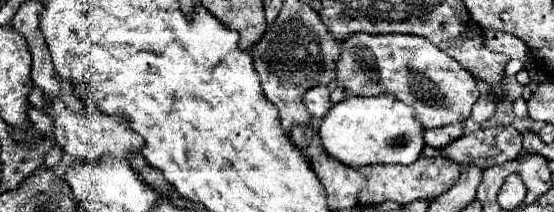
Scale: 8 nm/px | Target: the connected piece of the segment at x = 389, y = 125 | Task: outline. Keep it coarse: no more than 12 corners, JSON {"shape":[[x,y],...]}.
{"shape":[[392,94],[348,96],[318,128],[334,160],[412,164],[414,110]]}

